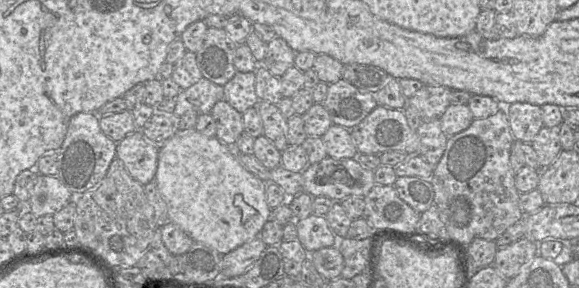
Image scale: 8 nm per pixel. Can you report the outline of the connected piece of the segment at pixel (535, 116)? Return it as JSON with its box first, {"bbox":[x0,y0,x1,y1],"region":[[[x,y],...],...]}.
{"bbox":[502,102,544,143],"region":[[[515,102],[502,106],[506,108],[514,139],[531,143],[544,126],[541,106],[527,102]]]}

